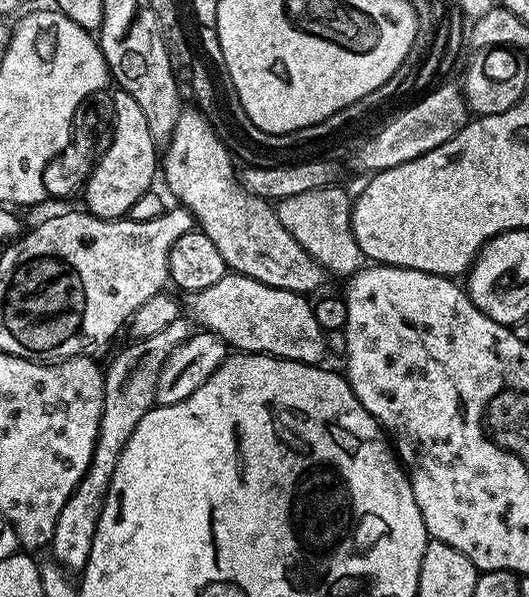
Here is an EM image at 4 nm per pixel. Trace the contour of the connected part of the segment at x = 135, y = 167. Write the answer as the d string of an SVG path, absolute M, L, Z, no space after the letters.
M116 90L113 93L112 112L116 121L112 124L112 141L101 156L99 153L82 193L83 207L103 220L127 217L130 206L149 192L153 187L152 179L158 176L158 145L150 138L150 126L146 126L142 109L128 92Z

